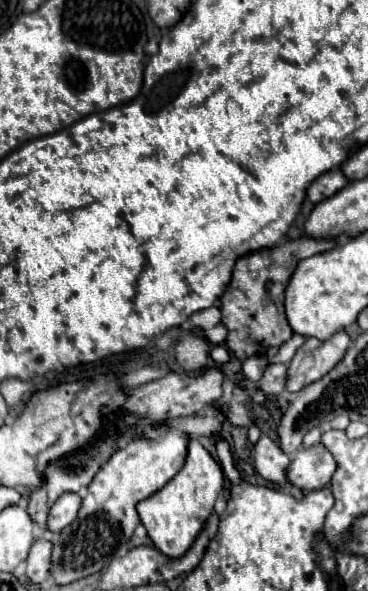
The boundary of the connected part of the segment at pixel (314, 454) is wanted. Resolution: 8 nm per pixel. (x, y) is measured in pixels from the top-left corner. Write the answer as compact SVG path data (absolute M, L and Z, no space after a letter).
M319 443L315 447L301 449L295 455L295 459L291 461L291 465L287 469L287 479L295 487L323 489L325 485L329 485L333 473L335 473L335 459L327 451L327 447L323 447L323 443Z

